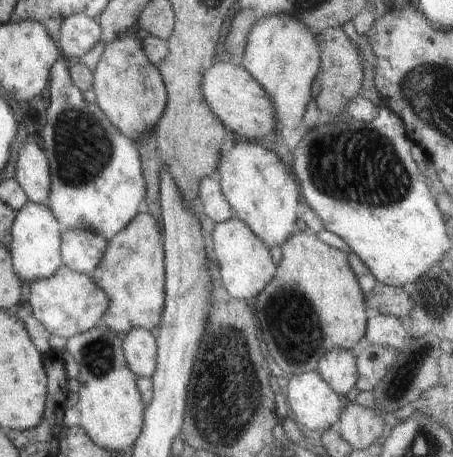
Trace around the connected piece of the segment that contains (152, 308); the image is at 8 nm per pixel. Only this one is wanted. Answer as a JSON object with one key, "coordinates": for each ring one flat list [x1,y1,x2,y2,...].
{"coordinates":[[146,209,107,241,101,262,93,269,91,280,101,288,109,304,102,323,120,336,132,328,152,329,161,322,165,308,165,264,162,230]]}

